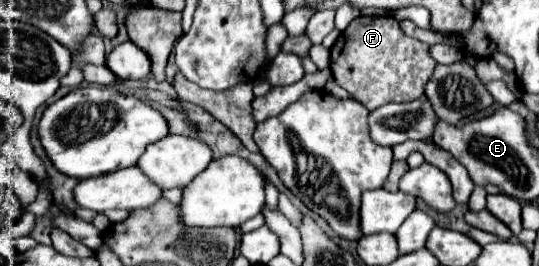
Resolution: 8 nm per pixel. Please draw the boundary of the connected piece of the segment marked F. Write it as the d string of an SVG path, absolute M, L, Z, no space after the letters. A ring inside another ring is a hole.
M357 17L340 34L330 53L333 79L367 109L421 99L423 87L437 65L429 57L427 45L407 37L393 17Z

